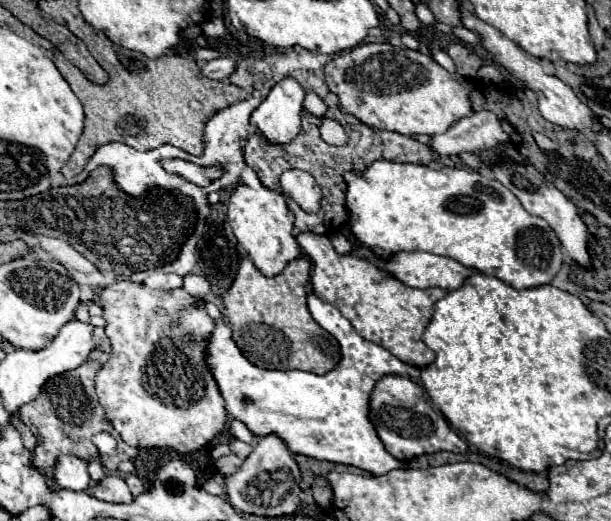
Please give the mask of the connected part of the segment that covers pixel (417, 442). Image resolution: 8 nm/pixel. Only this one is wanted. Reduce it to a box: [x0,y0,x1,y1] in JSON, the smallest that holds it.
[370,375,468,461]

